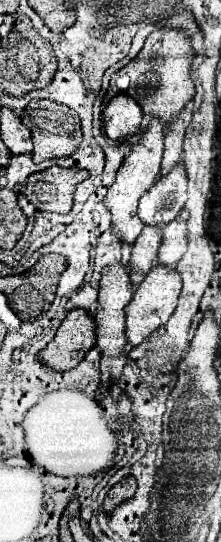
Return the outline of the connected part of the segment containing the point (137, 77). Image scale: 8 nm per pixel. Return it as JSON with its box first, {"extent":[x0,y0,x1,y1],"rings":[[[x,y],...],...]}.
{"extent":[108,28,196,130],"rings":[[[158,28],[146,38],[144,48],[138,52],[138,56],[132,58],[128,66],[124,66],[112,76],[108,98],[116,96],[116,92],[134,98],[144,114],[140,130],[150,122],[152,116],[158,116],[164,124],[168,124],[186,106],[186,102],[194,98],[194,80],[190,76],[194,56],[196,52],[190,44],[190,36],[184,30]]]}

